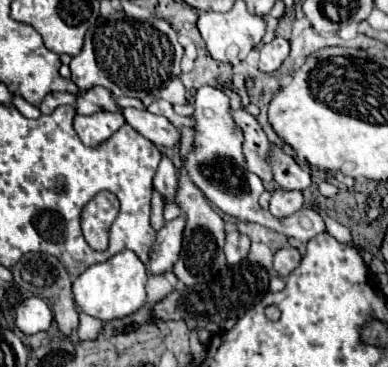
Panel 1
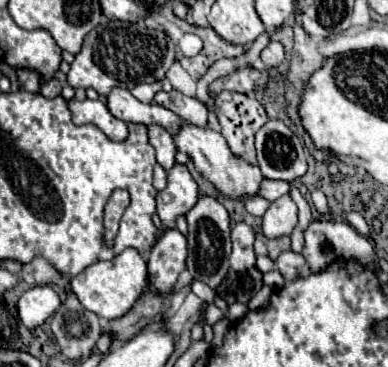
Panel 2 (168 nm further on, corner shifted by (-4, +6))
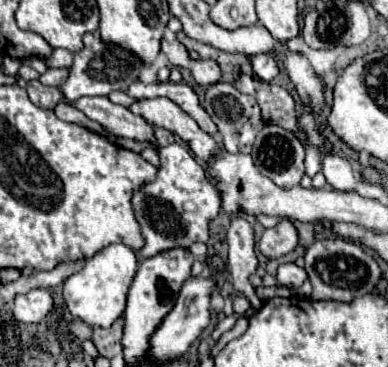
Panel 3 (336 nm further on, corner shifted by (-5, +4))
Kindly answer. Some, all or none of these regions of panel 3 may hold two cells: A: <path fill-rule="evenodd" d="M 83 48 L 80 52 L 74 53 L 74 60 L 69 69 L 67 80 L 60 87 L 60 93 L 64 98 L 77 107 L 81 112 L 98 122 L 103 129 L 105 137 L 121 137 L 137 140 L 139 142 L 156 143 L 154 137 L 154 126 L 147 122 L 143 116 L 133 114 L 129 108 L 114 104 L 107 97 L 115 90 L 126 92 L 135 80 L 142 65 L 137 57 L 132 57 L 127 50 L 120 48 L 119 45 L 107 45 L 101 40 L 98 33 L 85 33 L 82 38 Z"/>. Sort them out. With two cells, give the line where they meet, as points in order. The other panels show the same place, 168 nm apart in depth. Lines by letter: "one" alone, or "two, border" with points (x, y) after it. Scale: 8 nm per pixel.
A: two, border (106, 96), (81, 96), (71, 102)

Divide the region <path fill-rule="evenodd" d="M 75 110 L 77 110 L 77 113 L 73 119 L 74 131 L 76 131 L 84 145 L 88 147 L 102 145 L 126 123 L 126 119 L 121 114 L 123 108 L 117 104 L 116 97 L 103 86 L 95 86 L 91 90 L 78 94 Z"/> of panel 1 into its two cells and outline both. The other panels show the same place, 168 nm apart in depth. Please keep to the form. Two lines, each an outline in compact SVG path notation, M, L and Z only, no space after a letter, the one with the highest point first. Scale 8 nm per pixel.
M95 86L78 94L75 110L78 114L92 115L97 112L121 113L123 108L117 104L116 97L107 88Z
M97 112L92 115L76 113L73 119L74 131L88 147L96 147L108 141L126 119L121 113Z

